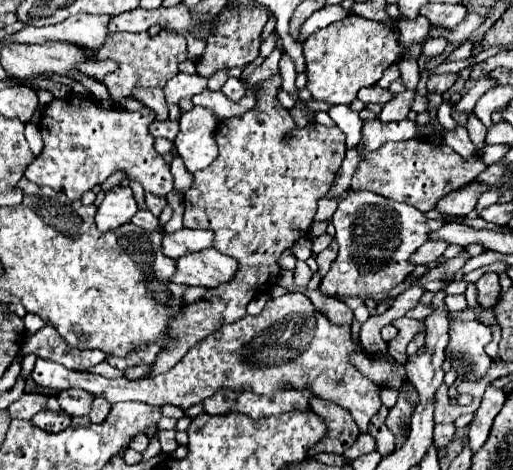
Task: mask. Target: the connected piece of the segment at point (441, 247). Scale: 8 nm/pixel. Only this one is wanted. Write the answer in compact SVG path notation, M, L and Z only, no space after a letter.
M427 241L413 253L413 263L415 265L433 263L433 261L437 261L443 255L445 249L447 249L447 245L443 241Z

